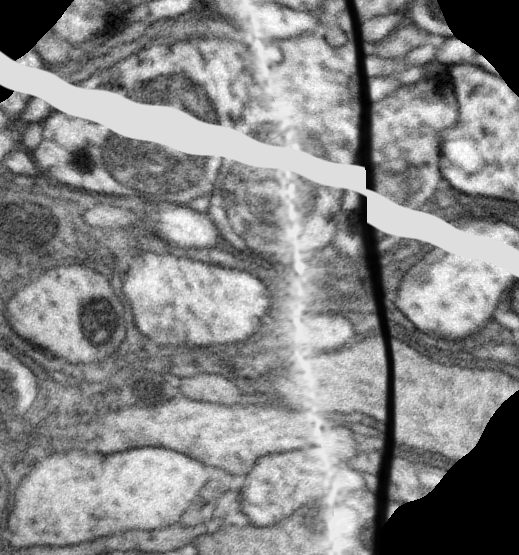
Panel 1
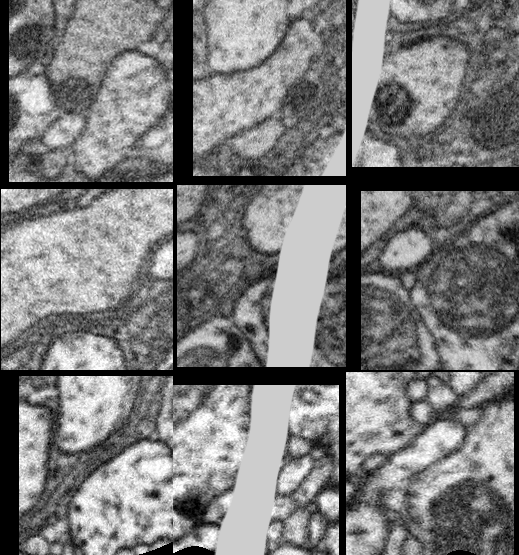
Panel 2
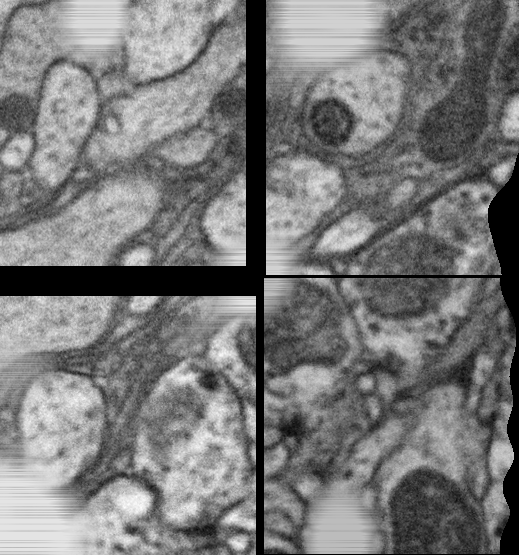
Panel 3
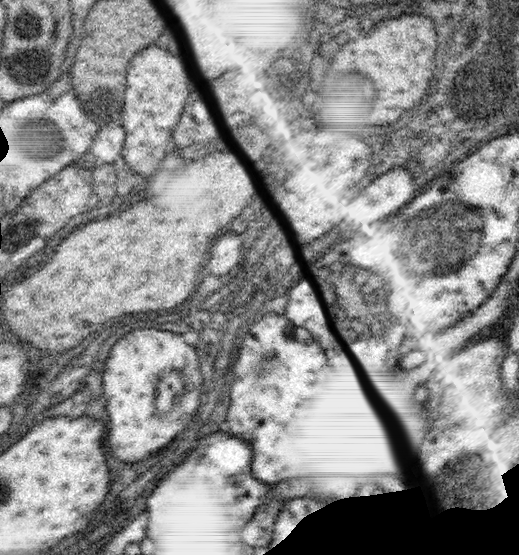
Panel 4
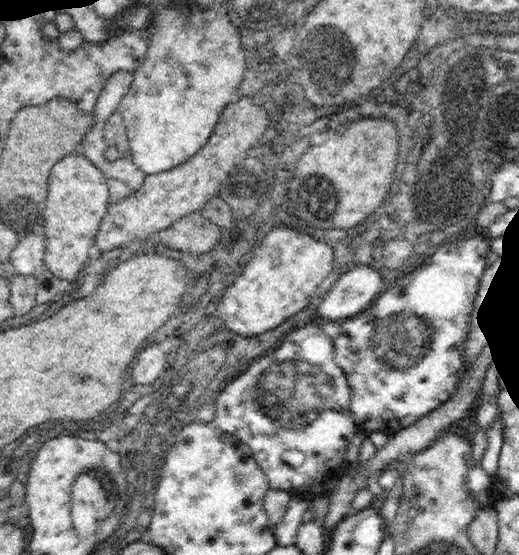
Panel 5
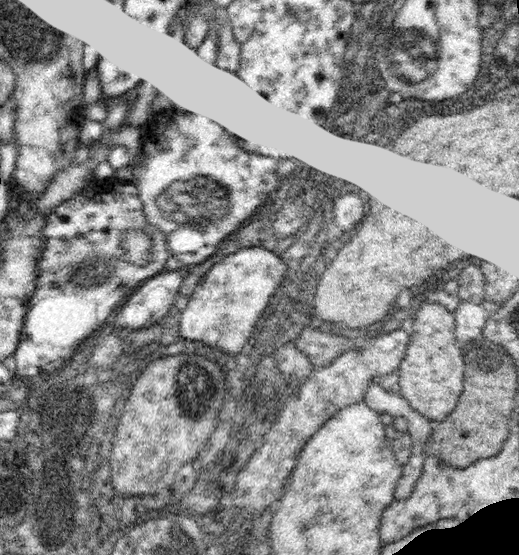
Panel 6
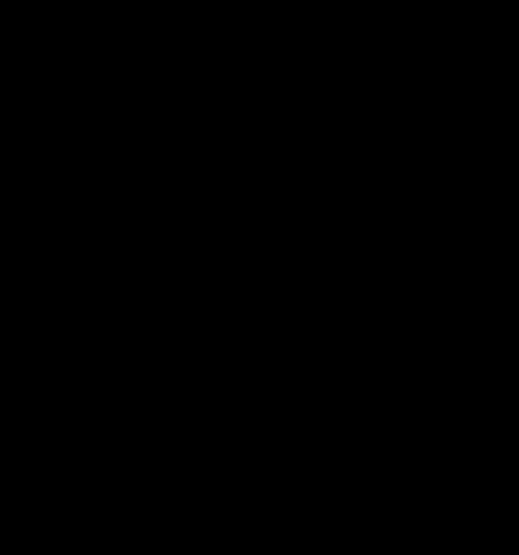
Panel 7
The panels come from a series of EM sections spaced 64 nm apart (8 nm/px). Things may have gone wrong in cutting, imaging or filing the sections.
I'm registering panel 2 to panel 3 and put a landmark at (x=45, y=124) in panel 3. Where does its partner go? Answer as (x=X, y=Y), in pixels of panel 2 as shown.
(x=102, y=109)

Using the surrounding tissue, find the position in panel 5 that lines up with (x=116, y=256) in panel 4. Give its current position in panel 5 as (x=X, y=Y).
(x=37, y=364)

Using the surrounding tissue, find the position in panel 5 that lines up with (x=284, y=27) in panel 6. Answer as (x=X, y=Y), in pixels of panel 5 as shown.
(x=217, y=525)

